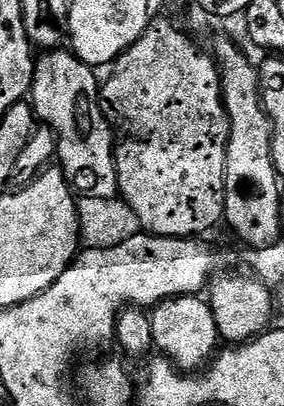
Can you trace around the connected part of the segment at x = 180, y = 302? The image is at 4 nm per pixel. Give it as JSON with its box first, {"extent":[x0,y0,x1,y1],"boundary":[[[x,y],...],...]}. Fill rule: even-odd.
{"extent":[149,295,219,373],"boundary":[[[180,295],[163,301],[152,308],[149,320],[154,348],[182,373],[200,372],[218,354],[219,336],[215,325],[215,313],[211,313],[204,298]]]}

